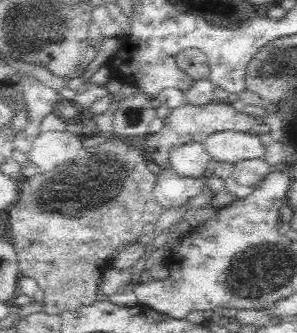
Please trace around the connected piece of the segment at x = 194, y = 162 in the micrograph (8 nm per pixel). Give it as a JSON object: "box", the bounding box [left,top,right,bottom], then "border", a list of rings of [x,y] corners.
{"box":[169,143,211,177],"border":[[[188,143],[170,151],[169,164],[180,176],[199,177],[206,170],[206,163],[211,160],[204,143]]]}

